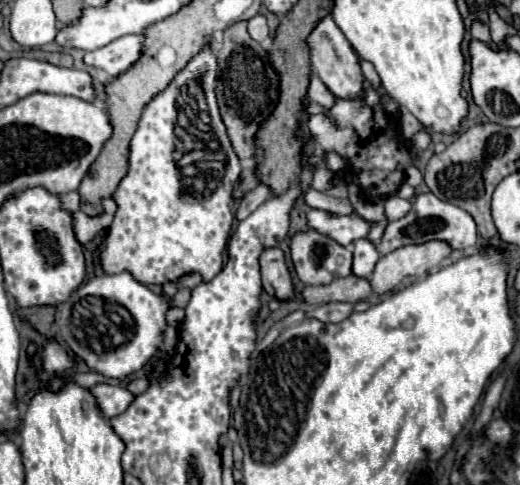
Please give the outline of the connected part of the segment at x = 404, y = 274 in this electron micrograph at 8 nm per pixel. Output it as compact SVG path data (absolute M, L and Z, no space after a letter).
M425 242L415 246L397 248L387 256L381 256L369 284L377 296L403 290L407 284L429 274L451 254L449 244L445 242Z

